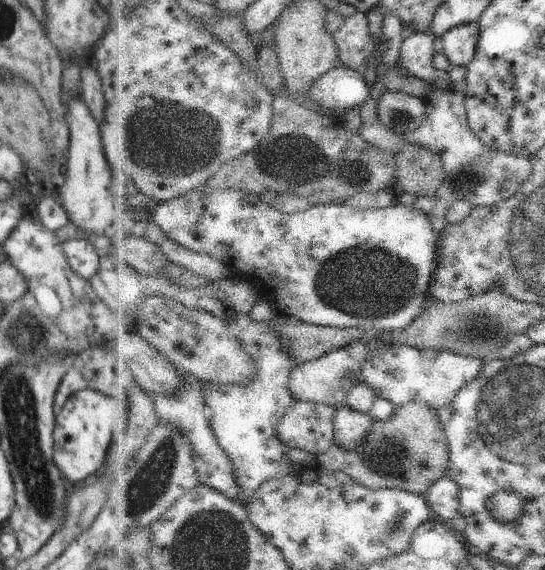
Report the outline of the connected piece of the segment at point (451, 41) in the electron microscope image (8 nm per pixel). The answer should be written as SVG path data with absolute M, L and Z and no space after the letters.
M481 22L462 24L443 37L445 54L455 66L469 67L476 59L480 40L482 40Z

